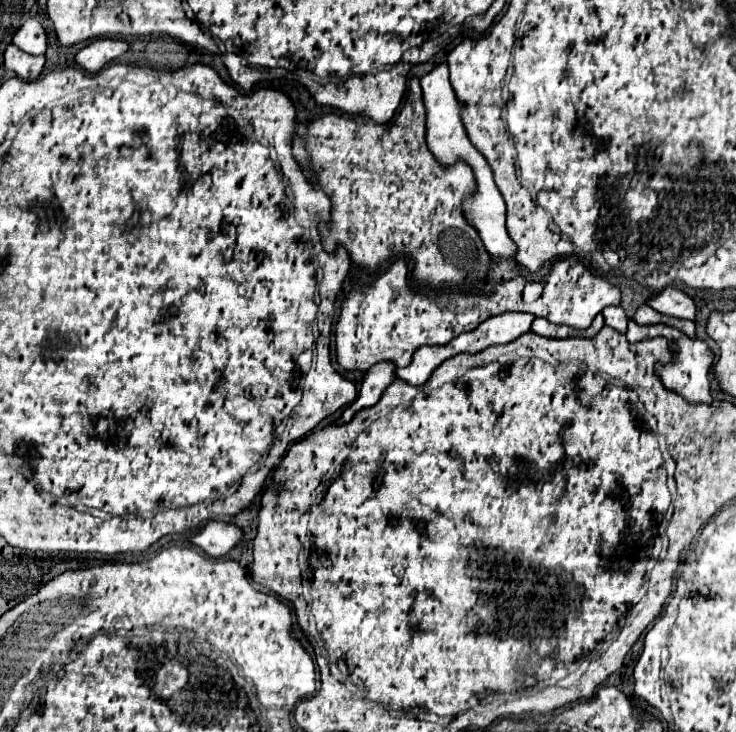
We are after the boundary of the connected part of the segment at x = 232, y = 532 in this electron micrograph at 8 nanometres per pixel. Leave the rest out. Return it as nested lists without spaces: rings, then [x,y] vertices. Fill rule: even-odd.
[[[210,520],[204,530],[194,534],[190,540],[192,544],[200,546],[208,556],[222,558],[228,554],[244,536],[244,530],[240,530],[236,524],[228,524],[222,520]]]

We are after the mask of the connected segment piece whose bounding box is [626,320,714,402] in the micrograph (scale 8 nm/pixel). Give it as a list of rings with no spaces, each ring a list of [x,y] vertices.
[[[634,320],[628,322],[628,332],[626,332],[628,342],[640,342],[644,338],[656,338],[656,336],[664,336],[670,342],[676,342],[676,346],[678,346],[678,358],[672,364],[656,366],[656,372],[660,374],[664,386],[668,386],[668,390],[676,390],[682,398],[690,398],[690,402],[712,402],[710,378],[708,376],[710,376],[710,370],[712,370],[712,364],[714,364],[714,352],[708,348],[708,344],[702,342],[702,340],[692,340],[682,330],[670,328],[666,324],[642,326],[642,324],[636,324]]]

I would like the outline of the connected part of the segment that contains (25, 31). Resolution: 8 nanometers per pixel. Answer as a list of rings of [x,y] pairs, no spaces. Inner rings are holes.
[[[36,18],[26,20],[22,24],[22,28],[14,34],[12,42],[28,54],[44,54],[46,52],[46,32]]]

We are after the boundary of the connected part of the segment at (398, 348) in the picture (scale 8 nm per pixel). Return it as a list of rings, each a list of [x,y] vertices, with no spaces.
[[[396,260],[374,284],[362,292],[352,292],[342,302],[340,320],[336,324],[336,356],[344,370],[368,370],[376,362],[390,360],[398,368],[410,366],[412,354],[424,346],[444,346],[458,334],[470,330],[456,322],[454,310],[442,300],[418,296],[408,290],[408,264]]]

